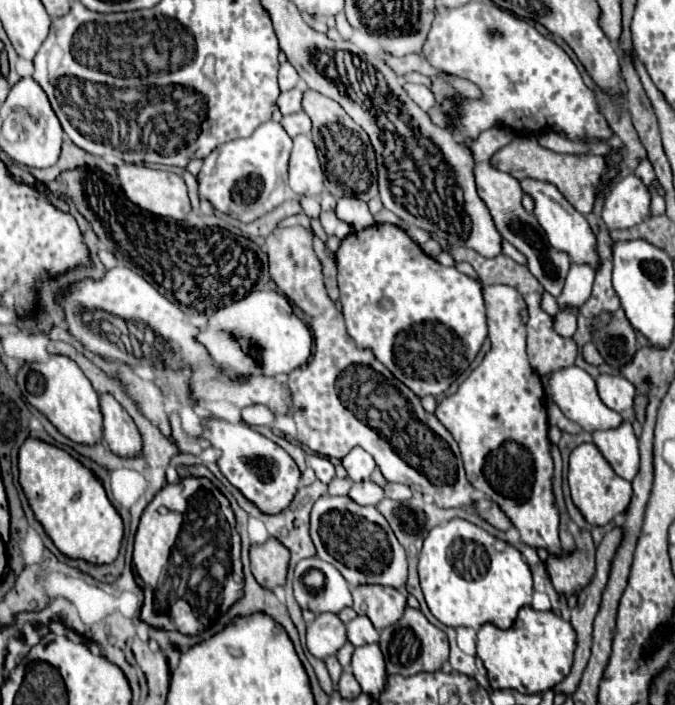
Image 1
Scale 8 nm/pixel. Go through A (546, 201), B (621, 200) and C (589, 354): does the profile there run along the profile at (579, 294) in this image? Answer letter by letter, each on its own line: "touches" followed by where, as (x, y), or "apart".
A: touches (585, 262)
B: apart
C: apart

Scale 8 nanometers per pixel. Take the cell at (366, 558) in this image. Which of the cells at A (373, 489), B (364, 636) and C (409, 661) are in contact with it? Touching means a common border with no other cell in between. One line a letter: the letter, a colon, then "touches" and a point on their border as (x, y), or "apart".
A: touches (360, 503)
B: apart
C: apart

